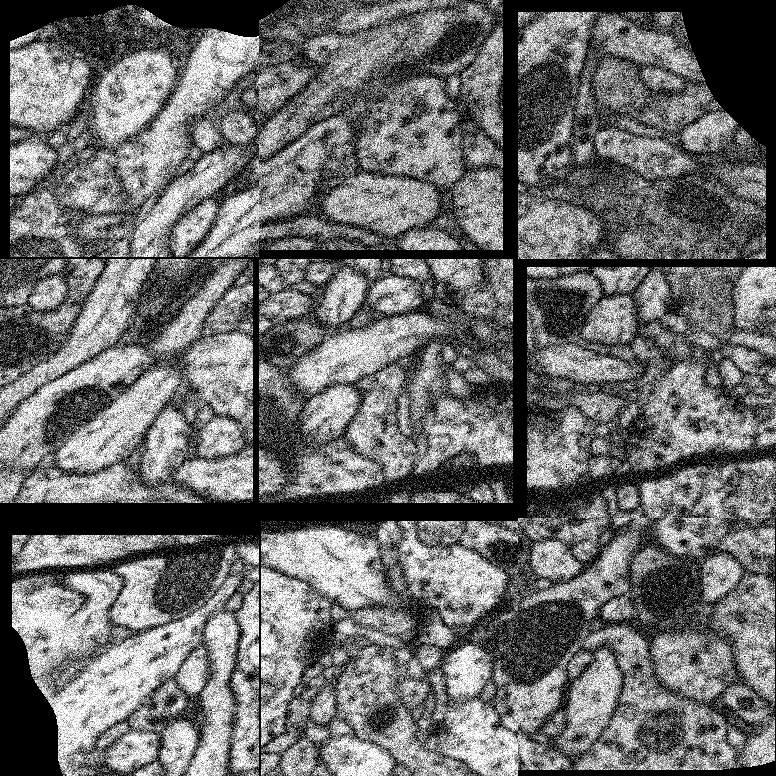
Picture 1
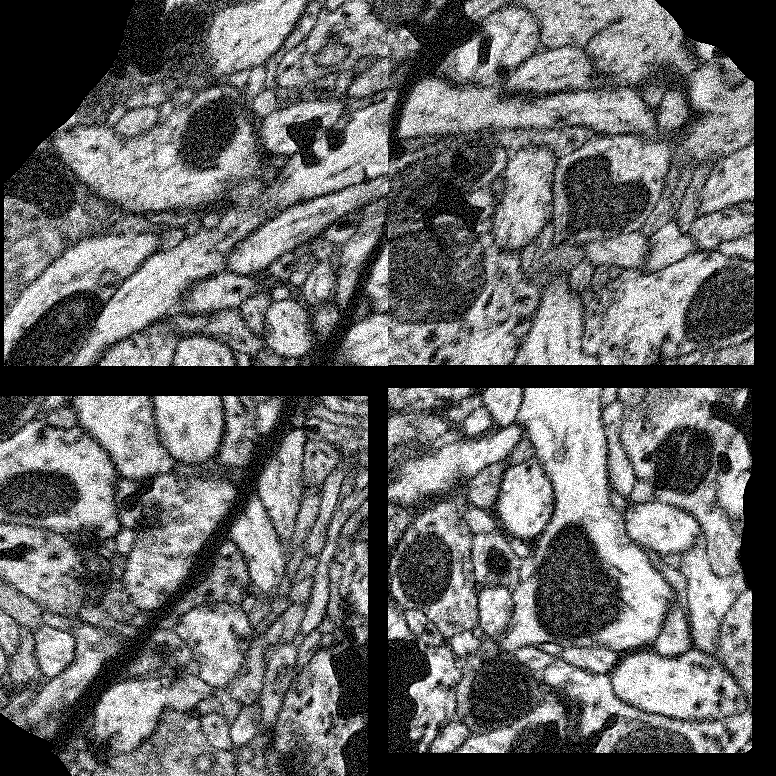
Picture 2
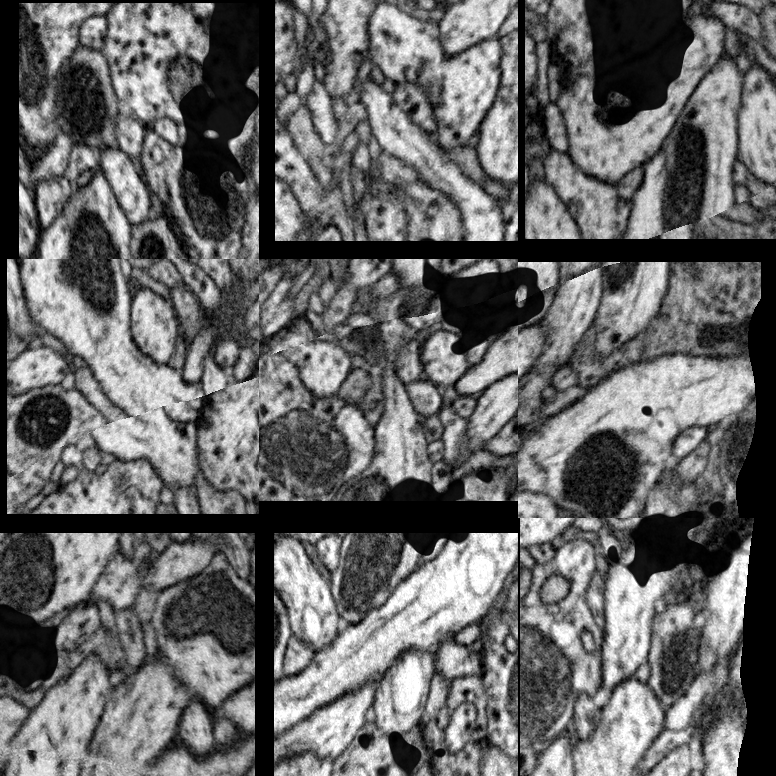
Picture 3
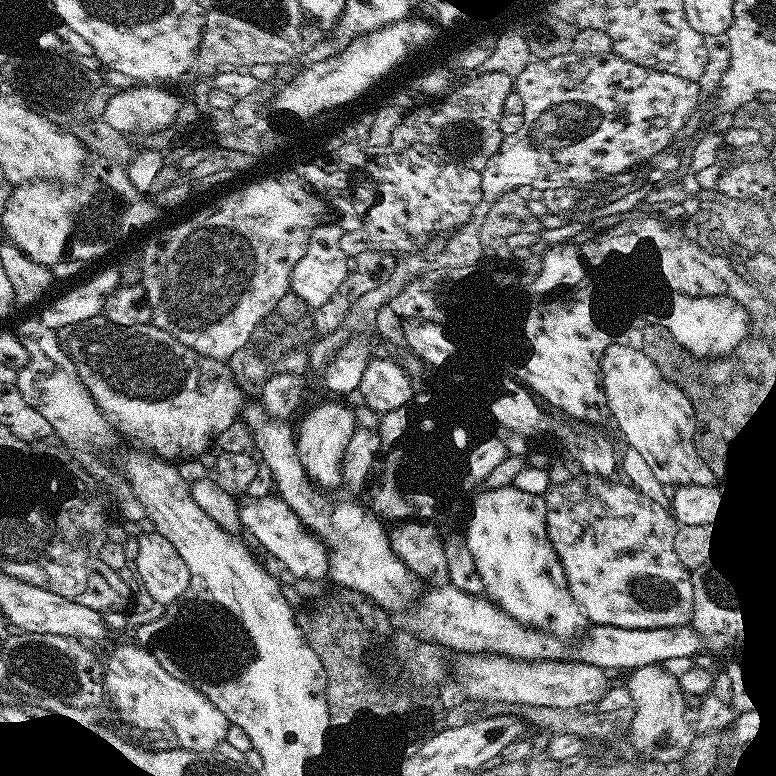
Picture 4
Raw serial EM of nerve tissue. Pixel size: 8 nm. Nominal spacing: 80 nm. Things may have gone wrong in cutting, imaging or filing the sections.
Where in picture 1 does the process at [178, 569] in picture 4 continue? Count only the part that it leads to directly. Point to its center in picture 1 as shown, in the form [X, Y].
[190, 228]

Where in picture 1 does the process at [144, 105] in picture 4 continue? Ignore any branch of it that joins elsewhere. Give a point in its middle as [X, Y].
[191, 676]

